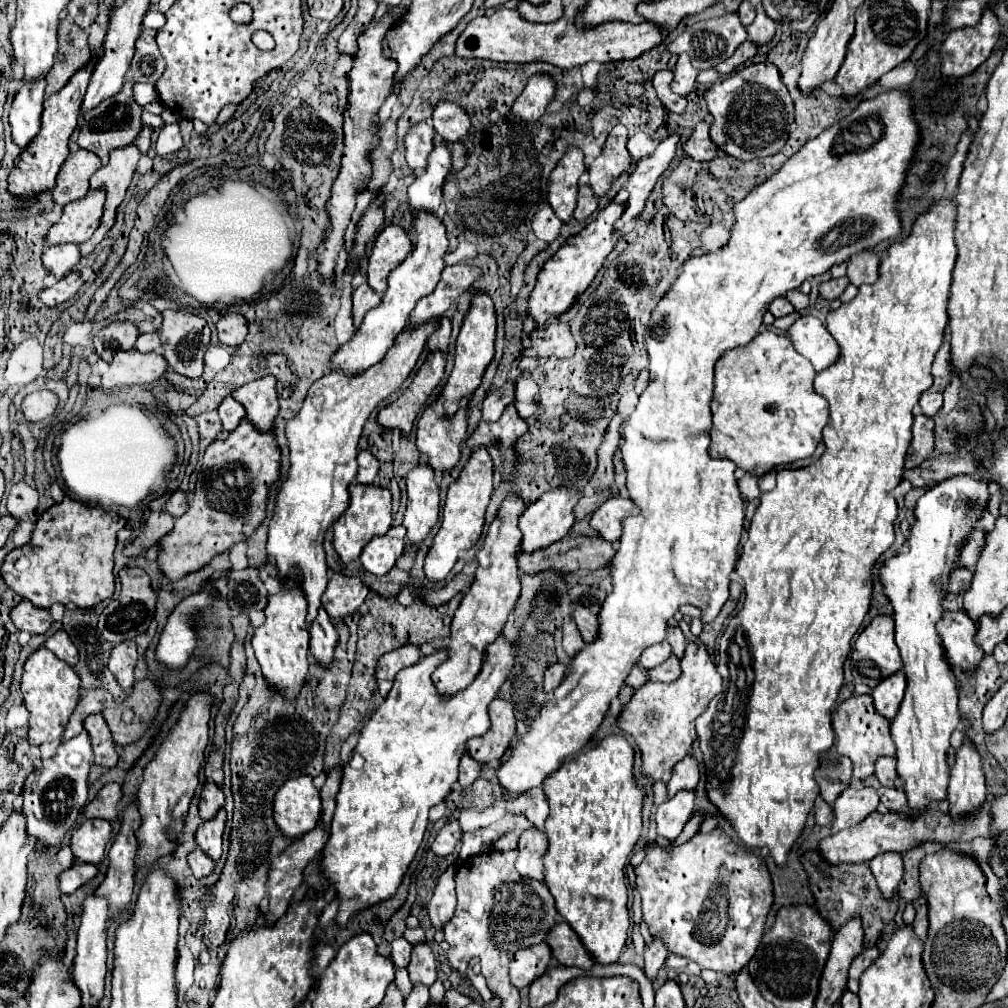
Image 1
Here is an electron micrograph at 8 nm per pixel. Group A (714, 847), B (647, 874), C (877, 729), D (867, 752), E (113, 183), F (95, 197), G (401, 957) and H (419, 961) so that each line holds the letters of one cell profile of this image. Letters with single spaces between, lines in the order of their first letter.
A B
C D
E
F
G
H

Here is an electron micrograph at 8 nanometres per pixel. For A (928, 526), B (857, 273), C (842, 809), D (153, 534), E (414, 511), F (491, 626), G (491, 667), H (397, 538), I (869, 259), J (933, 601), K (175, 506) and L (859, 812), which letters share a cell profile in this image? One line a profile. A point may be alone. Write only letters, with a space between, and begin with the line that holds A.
A J
B I
C L
D
E
F
G
H
K

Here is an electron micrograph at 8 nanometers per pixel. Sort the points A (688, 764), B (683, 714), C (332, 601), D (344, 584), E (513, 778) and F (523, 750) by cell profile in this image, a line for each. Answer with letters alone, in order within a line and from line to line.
A
B
C D
E F

